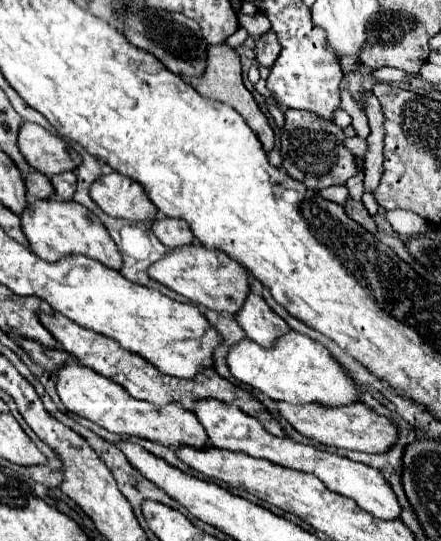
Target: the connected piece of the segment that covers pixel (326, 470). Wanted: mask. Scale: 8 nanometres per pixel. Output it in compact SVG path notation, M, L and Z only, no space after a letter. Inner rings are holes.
M195 399L193 413L197 415L199 423L205 427L209 445L219 447L219 449L229 449L229 451L241 451L251 457L267 459L267 461L287 467L287 469L315 473L315 477L319 477L329 491L351 497L361 509L369 511L371 515L375 515L379 519L397 519L399 517L401 507L395 499L395 493L391 491L391 485L385 483L383 475L379 471L375 471L373 467L355 463L347 457L339 457L335 453L317 449L313 445L297 443L289 437L275 437L275 435L267 433L259 421L255 421L249 415L243 415L243 411L239 411L239 407L231 407L219 399Z

